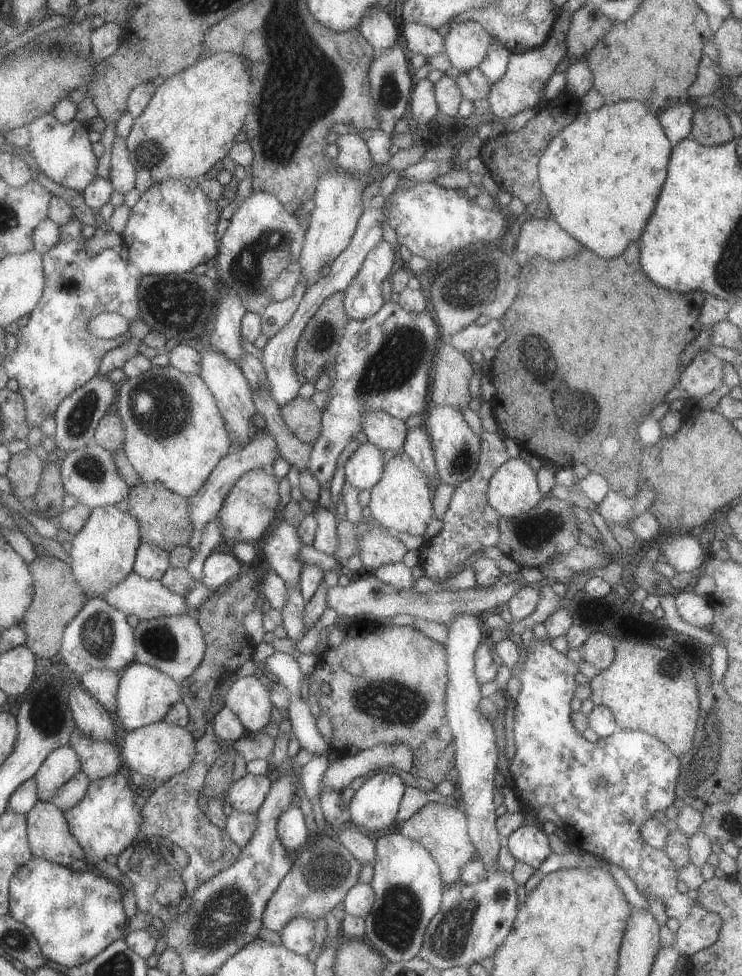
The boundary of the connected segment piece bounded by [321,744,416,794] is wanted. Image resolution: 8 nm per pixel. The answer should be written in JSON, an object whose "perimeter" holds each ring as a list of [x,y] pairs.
{"perimeter":[[[379,744],[357,752],[354,756],[340,755],[336,762],[329,763],[321,788],[341,793],[349,787],[349,783],[369,771],[388,768],[391,771],[408,772],[415,764],[416,756],[405,744]]]}

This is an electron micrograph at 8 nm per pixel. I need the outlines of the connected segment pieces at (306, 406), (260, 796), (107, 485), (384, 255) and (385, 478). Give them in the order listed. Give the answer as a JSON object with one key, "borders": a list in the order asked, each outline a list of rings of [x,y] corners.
{"borders":[[[[296,397],[289,404],[278,408],[287,430],[300,442],[313,445],[319,436],[321,410],[311,399]]],[[[246,773],[231,783],[225,793],[227,809],[247,814],[256,814],[263,803],[271,783],[267,776]]],[[[93,440],[84,448],[79,448],[60,456],[59,474],[63,492],[72,496],[77,503],[86,505],[89,509],[99,506],[115,505],[127,497],[129,488],[117,474],[113,463],[114,452],[103,450]]],[[[384,237],[379,240],[379,244],[367,254],[359,272],[349,285],[345,288],[345,295],[342,301],[345,314],[348,319],[363,319],[377,313],[383,306],[385,300],[381,298],[381,282],[389,279],[392,270],[396,266],[395,250]]],[[[399,452],[383,466],[381,479],[369,489],[369,512],[381,527],[402,536],[409,542],[423,539],[429,518],[433,516],[432,486],[415,468],[404,452]]]]}

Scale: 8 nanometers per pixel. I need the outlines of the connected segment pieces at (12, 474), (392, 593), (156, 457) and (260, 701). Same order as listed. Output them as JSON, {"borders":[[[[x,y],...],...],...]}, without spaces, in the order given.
{"borders":[[[[29,446],[10,456],[6,478],[11,484],[11,492],[15,494],[16,500],[35,497],[43,466],[44,462]]],[[[525,567],[519,571],[521,578],[509,581],[506,584],[497,582],[490,588],[475,586],[470,589],[461,589],[455,591],[441,590],[438,592],[428,591],[424,594],[415,592],[415,590],[397,590],[389,584],[384,584],[373,574],[365,578],[356,578],[352,576],[347,586],[333,586],[325,590],[325,604],[337,613],[338,617],[355,618],[361,612],[371,612],[381,616],[396,616],[398,614],[407,614],[417,619],[424,619],[443,625],[449,624],[457,614],[475,614],[479,616],[482,612],[487,612],[491,608],[505,607],[511,600],[511,596],[519,588],[527,587],[528,584],[537,584],[544,578],[537,567]]],[[[170,365],[150,367],[134,378],[124,377],[116,388],[115,401],[111,409],[123,424],[122,450],[133,471],[139,476],[140,482],[159,482],[167,490],[183,498],[197,494],[197,490],[209,477],[217,462],[232,451],[225,422],[203,380],[195,374],[181,373]]],[[[237,676],[227,688],[223,704],[239,718],[241,726],[253,733],[259,731],[270,721],[272,704],[263,686],[262,679],[252,676]]]]}

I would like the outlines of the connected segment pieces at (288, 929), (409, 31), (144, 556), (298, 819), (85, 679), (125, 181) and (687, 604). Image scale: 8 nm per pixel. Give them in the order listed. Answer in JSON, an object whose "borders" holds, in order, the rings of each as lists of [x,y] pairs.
{"borders":[[[[305,914],[291,918],[278,933],[282,946],[293,954],[307,955],[317,947],[313,941],[314,926],[313,920],[309,920]]],[[[407,23],[403,27],[403,35],[407,49],[412,54],[421,54],[429,58],[435,54],[445,53],[444,40],[435,29],[416,23]]],[[[140,544],[132,572],[146,580],[159,580],[168,568],[168,551],[155,545]]],[[[290,805],[279,814],[276,823],[277,838],[290,854],[295,854],[310,840],[303,815],[297,805]]],[[[93,668],[78,676],[78,684],[99,702],[108,714],[115,713],[115,694],[120,674],[107,668]]],[[[115,136],[111,146],[109,178],[112,190],[124,195],[134,188],[135,170],[129,162],[125,139]]],[[[689,588],[674,595],[677,615],[690,626],[707,628],[713,620],[713,610],[706,596],[697,596]]]]}

